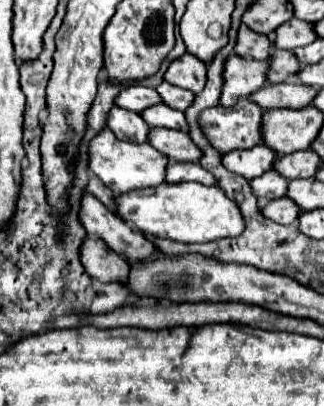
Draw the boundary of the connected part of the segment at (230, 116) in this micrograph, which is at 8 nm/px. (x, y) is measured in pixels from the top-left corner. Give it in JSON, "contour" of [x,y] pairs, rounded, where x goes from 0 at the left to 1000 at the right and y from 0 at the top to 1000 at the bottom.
{"contour":[[[744,241],[725,261],[688,266],[657,261],[620,276],[620,315],[645,350],[682,369],[762,369],[769,360],[812,355],[806,305],[818,271],[775,251],[769,241]]]}

